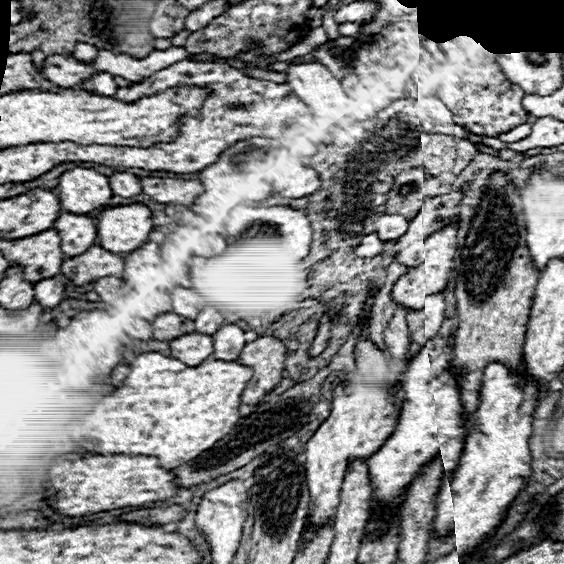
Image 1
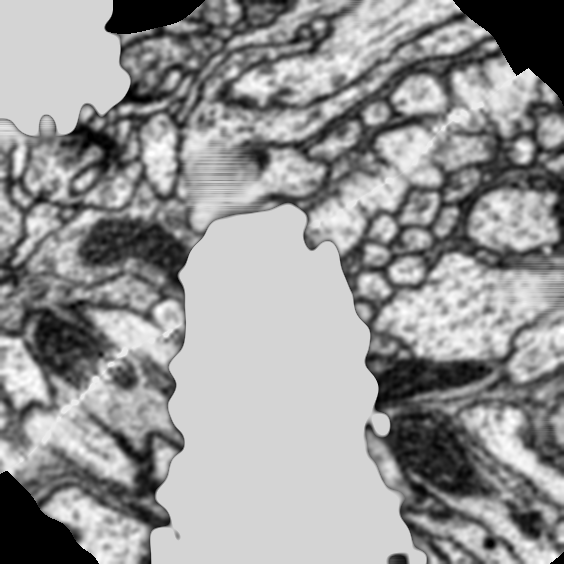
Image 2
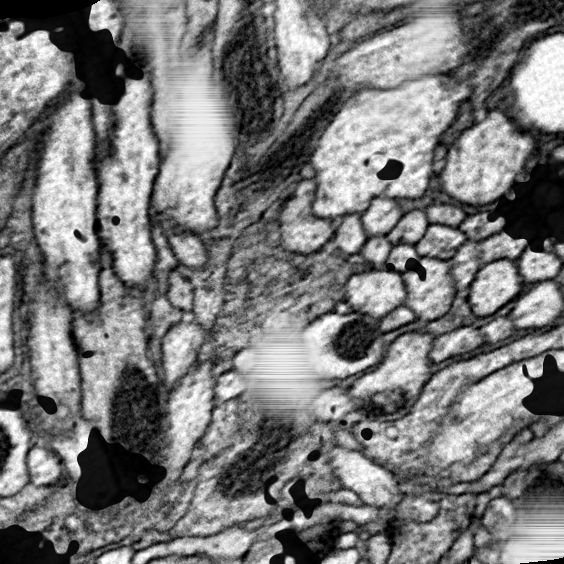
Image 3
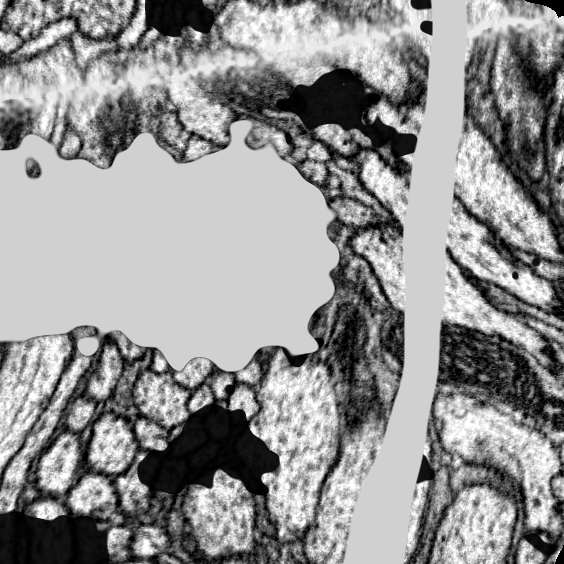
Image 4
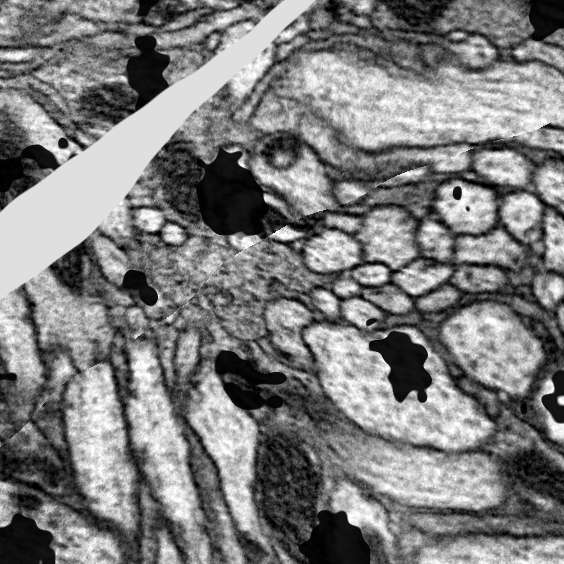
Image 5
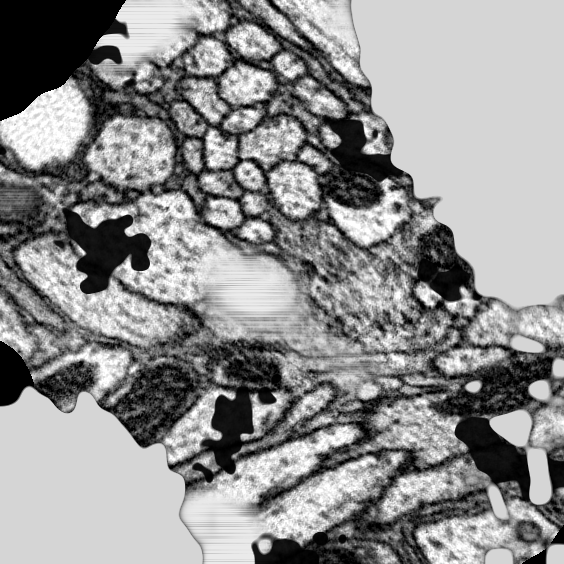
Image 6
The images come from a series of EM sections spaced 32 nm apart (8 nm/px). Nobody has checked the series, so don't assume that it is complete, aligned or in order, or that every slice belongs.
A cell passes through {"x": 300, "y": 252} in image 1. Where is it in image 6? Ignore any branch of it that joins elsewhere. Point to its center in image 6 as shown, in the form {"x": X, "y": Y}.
{"x": 366, "y": 205}

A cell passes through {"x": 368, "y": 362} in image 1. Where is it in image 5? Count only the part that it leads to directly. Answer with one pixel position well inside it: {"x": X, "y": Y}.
{"x": 187, "y": 357}

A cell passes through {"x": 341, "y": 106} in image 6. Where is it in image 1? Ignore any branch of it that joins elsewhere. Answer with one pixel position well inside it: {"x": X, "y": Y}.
{"x": 169, "y": 191}

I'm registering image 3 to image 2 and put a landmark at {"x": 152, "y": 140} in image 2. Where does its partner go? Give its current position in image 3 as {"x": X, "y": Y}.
{"x": 365, "y": 485}

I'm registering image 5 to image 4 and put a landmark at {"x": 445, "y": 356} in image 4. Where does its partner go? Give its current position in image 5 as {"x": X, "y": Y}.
{"x": 294, "y": 458}

